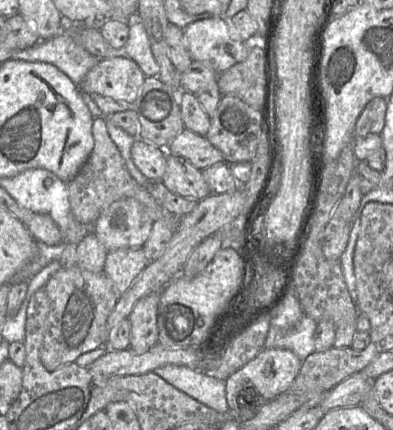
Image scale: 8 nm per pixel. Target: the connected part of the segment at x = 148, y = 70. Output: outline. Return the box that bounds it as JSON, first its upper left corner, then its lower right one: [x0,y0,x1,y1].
[123,18,160,77]

